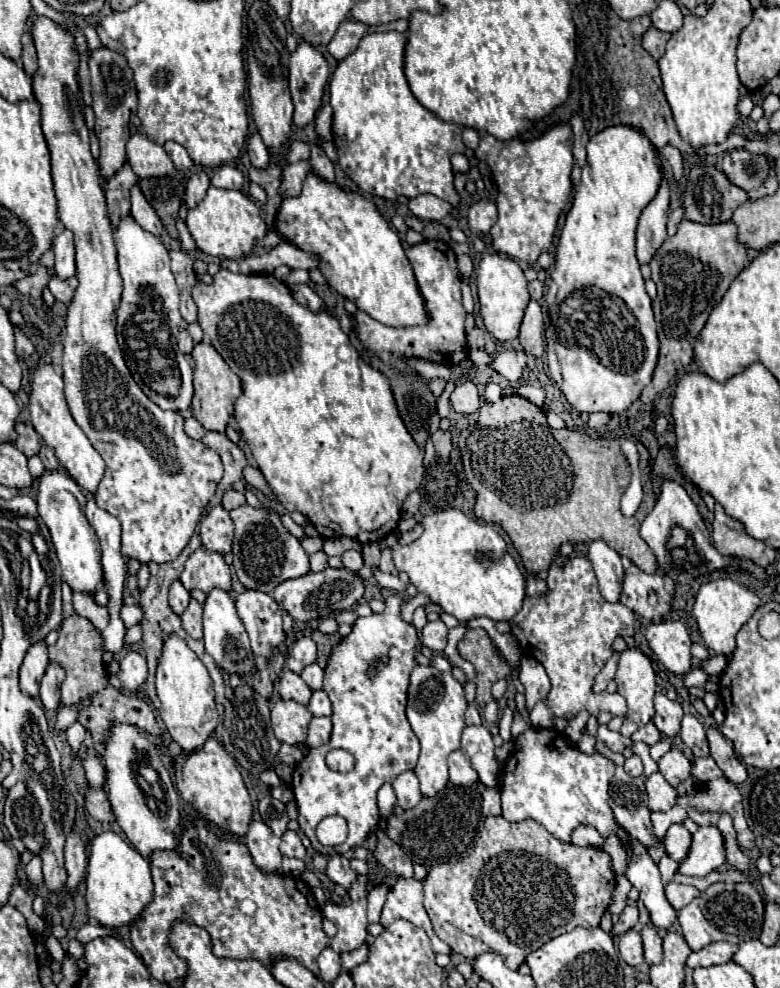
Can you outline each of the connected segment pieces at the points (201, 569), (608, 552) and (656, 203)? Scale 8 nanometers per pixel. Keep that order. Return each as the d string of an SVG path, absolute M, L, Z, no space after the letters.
M204 547L196 549L188 557L186 567L180 575L180 581L188 591L202 589L204 593L208 593L214 587L230 591L230 585L232 585L230 567L226 565L224 557L220 553L204 549Z
M592 541L588 545L588 559L594 567L602 597L610 603L618 601L622 591L622 579L624 579L620 555L614 549L610 549L604 541Z
M668 177L662 179L656 197L640 213L636 229L636 255L640 263L650 263L656 249L666 239L666 211L668 211L670 187Z

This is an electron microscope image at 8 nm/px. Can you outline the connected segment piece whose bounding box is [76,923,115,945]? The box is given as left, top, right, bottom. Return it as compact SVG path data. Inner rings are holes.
M86 924L76 935L76 939L83 945L98 937L115 936L113 930L102 925Z

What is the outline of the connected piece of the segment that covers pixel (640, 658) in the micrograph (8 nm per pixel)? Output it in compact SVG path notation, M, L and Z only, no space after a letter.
M624 649L618 659L614 681L618 685L618 693L628 703L628 713L620 733L630 737L654 717L652 697L656 693L656 675L650 659L638 649Z

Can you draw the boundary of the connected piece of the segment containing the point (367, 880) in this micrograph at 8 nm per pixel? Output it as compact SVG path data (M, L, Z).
M370 873L358 875L356 881L352 883L352 887L348 889L348 897L350 897L350 905L342 907L342 905L334 905L334 903L324 903L322 905L322 913L328 921L334 921L338 927L336 937L332 939L332 949L336 953L342 951L354 951L358 949L364 939L366 939L366 927L368 927L368 919L366 919L366 909L368 909L368 887L374 883Z

